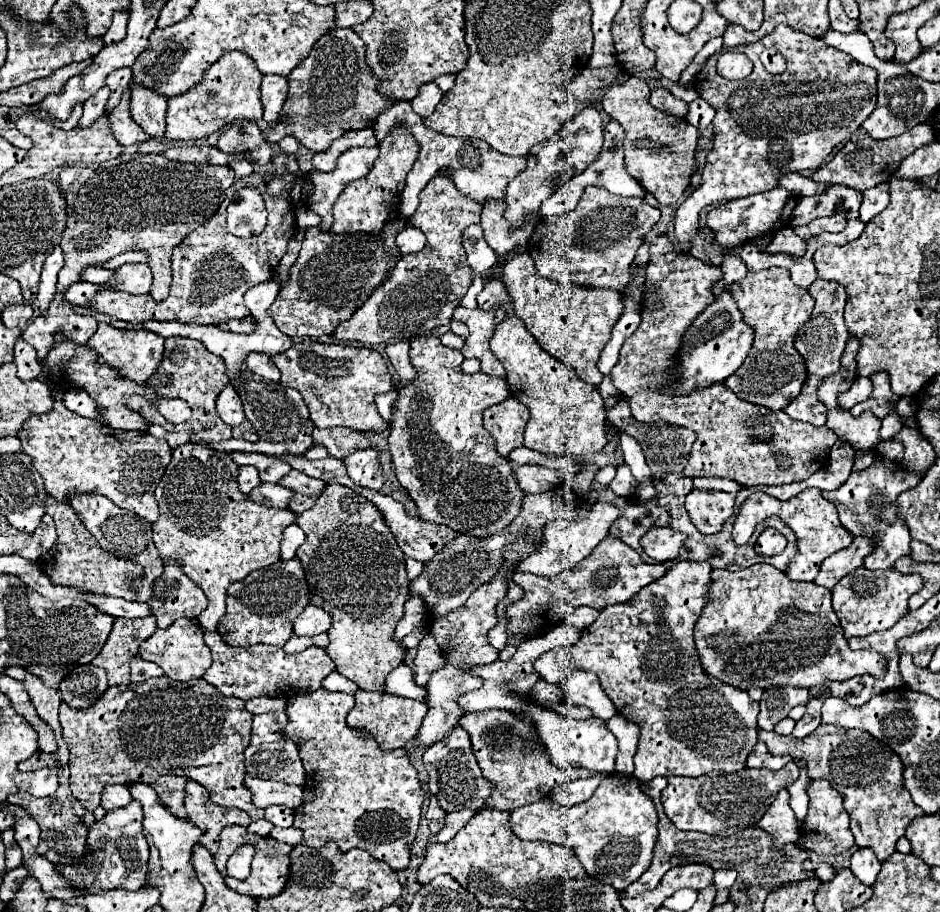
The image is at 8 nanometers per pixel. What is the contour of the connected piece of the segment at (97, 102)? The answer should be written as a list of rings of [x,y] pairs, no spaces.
[[[101,87],[95,95],[91,95],[89,101],[85,101],[85,111],[79,119],[77,127],[91,127],[103,113],[105,113],[105,103],[109,101],[109,89]]]

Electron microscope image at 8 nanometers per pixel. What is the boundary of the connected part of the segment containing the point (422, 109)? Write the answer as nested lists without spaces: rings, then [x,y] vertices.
[[[425,83],[419,89],[419,93],[415,95],[415,99],[411,101],[413,111],[425,119],[425,117],[429,117],[435,111],[437,103],[441,101],[441,97],[443,97],[443,91],[435,83]]]

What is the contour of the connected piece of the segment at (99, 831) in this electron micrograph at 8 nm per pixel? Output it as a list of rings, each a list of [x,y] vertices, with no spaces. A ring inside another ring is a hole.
[[[131,801],[127,807],[117,809],[113,813],[109,811],[103,819],[95,821],[95,825],[87,835],[87,861],[77,867],[57,865],[57,869],[61,871],[61,875],[71,879],[75,887],[81,889],[95,889],[95,891],[113,887],[121,887],[127,891],[141,889],[145,885],[147,859],[149,859],[149,845],[143,835],[141,821],[143,821],[143,811],[141,803],[137,801]],[[93,865],[97,865],[97,869],[93,869]]]

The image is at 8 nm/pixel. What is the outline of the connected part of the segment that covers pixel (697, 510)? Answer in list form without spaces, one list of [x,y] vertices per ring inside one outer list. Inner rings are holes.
[[[699,491],[687,495],[685,509],[701,533],[717,533],[727,517],[735,513],[735,495],[725,491]]]

